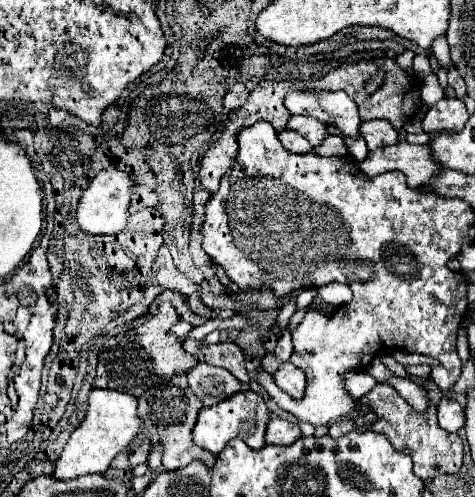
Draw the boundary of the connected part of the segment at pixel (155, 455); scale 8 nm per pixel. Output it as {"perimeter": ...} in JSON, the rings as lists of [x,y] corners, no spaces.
{"perimeter":[[[155,444],[155,446],[151,448],[151,452],[149,452],[149,460],[147,460],[147,464],[149,464],[151,472],[155,472],[155,470],[161,468],[161,456],[163,456],[161,450],[163,450],[163,446],[161,446],[161,444]]]}

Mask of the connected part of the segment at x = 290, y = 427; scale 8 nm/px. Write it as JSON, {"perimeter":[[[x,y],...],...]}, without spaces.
{"perimeter":[[[273,416],[269,420],[269,432],[265,434],[267,444],[277,444],[277,446],[291,446],[295,440],[301,438],[301,428],[295,422],[289,422],[285,418]]]}

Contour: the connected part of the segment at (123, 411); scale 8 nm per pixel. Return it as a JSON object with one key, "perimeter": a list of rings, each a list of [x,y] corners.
{"perimeter":[[[93,388],[89,396],[89,412],[79,428],[71,434],[67,446],[63,448],[53,478],[57,480],[73,480],[85,474],[103,474],[111,460],[123,452],[129,442],[139,436],[143,430],[143,420],[137,416],[137,398],[133,394]]]}

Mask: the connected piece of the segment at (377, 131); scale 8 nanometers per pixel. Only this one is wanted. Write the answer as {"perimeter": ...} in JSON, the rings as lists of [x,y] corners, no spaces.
{"perimeter":[[[367,120],[361,122],[361,136],[365,138],[369,150],[393,146],[397,144],[397,130],[393,130],[393,124],[389,120]]]}

